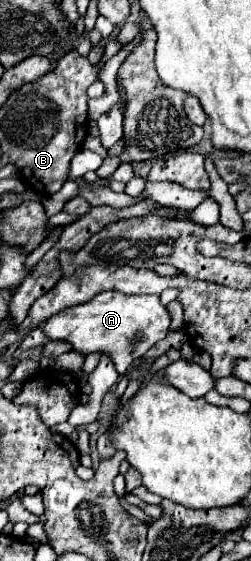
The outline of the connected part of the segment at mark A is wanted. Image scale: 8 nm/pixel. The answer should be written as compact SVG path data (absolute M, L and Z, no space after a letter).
M109 290L99 292L91 300L77 306L69 306L59 314L47 318L41 324L41 330L49 340L69 342L71 348L83 356L91 352L107 354L113 364L117 364L117 372L123 376L125 370L133 364L133 360L141 358L155 342L167 336L169 324L169 312L159 302L159 296L139 296Z

